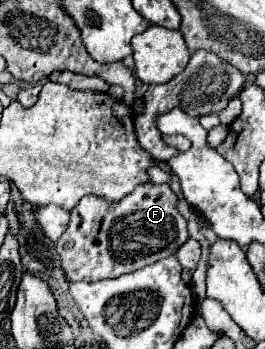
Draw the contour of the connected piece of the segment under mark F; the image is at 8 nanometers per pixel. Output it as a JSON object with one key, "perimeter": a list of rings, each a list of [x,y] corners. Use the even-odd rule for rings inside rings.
{"perimeter":[[[141,184],[133,194],[119,202],[107,202],[99,196],[85,196],[73,210],[67,232],[57,242],[57,254],[61,256],[63,270],[71,282],[99,282],[107,278],[119,278],[121,274],[139,270],[147,264],[173,256],[181,244],[189,238],[187,220],[177,210],[177,196],[167,184]]]}

